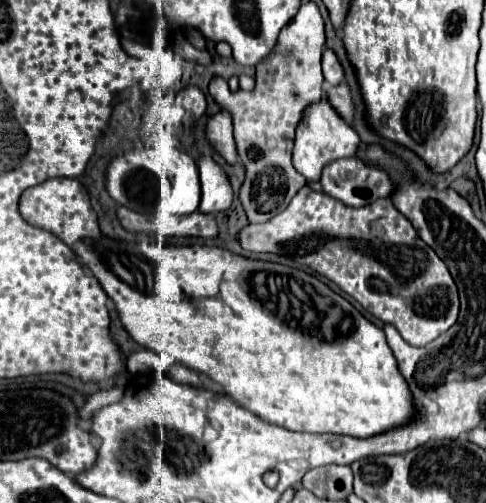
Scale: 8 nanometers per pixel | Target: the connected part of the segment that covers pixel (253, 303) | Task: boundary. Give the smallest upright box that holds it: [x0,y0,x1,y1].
[19,177,417,439]

